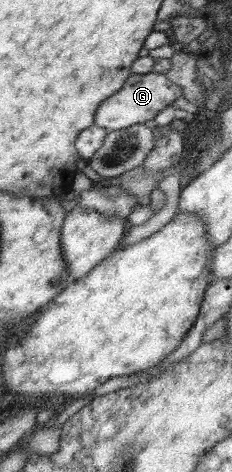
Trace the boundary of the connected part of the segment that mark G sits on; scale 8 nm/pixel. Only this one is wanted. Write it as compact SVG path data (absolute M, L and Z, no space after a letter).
M131 73L119 90L108 96L95 110L94 124L106 132L117 131L135 124L144 124L153 120L153 117L169 106L179 96L183 96L181 88L167 80L164 75L147 73L144 75Z

